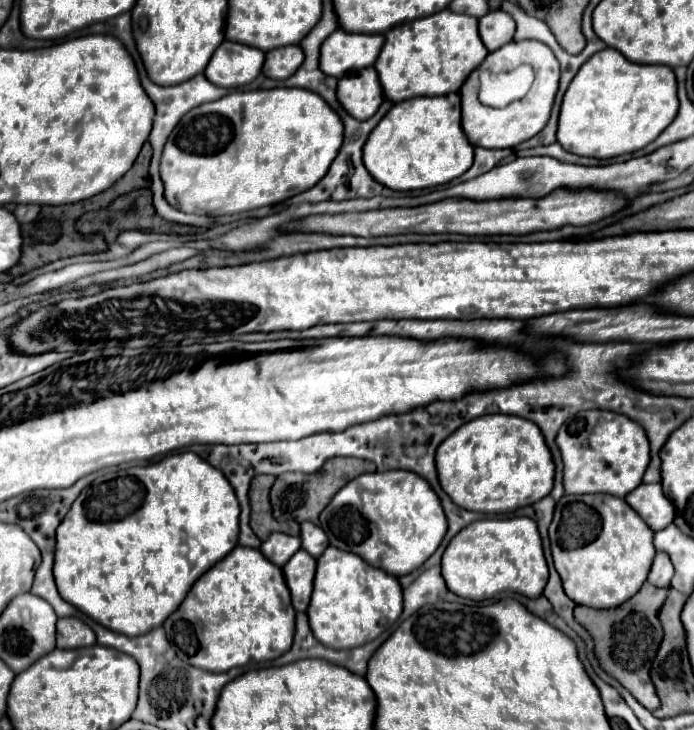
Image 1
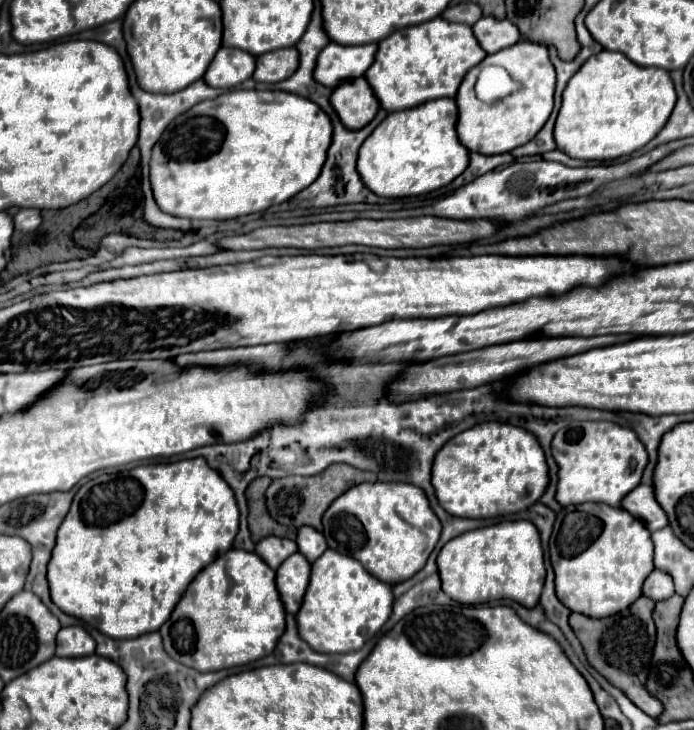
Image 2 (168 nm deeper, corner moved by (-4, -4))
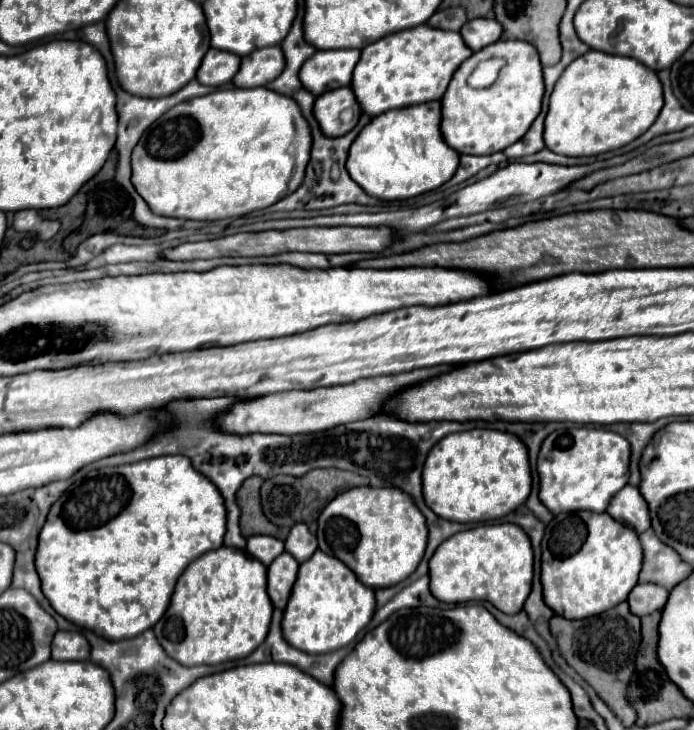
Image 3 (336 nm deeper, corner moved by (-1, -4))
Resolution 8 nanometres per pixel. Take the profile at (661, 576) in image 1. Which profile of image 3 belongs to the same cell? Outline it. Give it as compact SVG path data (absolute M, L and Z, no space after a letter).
M638 583L634 591L628 597L628 603L632 611L638 611L638 615L650 615L656 609L662 609L668 601L668 591L656 583Z

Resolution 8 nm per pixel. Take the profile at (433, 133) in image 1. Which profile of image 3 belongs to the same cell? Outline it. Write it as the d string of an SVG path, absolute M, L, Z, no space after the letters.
M440 101L392 109L374 117L356 137L348 155L352 179L378 199L410 199L444 185L458 167L460 155L446 145L440 131Z

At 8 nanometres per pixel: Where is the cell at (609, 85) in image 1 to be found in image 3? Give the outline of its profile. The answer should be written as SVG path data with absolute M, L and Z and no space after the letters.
M588 51L588 55L568 65L552 91L544 143L550 151L566 157L592 157L614 151L648 131L660 115L660 107L664 107L664 93L656 71L632 57Z

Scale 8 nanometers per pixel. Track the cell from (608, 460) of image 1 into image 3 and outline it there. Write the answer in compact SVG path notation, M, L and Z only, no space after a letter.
M560 427L552 431L538 455L540 501L556 515L560 511L606 511L610 499L628 485L630 443L606 429Z

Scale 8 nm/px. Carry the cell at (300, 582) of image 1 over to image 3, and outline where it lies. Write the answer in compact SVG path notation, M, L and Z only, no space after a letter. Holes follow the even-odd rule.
M290 553L278 555L272 561L272 565L268 567L268 595L276 609L286 609L292 587L298 577L298 567L300 567L300 563ZM284 583L292 583L292 585L288 585L288 591L286 591Z

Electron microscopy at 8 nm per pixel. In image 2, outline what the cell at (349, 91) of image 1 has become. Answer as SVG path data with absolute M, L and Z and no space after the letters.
M365 77L341 83L335 87L329 101L347 129L365 127L379 109L379 101L375 99Z

